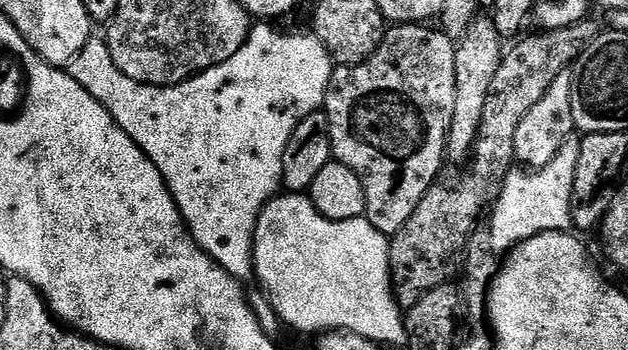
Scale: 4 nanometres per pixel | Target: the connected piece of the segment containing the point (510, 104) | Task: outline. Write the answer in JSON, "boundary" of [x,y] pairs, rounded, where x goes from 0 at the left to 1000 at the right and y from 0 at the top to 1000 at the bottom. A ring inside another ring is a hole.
{"boundary":[[[928,57],[884,86],[863,86],[857,97],[839,94],[814,129],[820,129],[814,143],[811,134],[801,151],[790,217],[783,217],[777,240],[777,277],[771,320],[764,329],[755,423],[740,477],[744,486],[731,503],[729,520],[699,514],[685,531],[675,571],[662,583],[662,606],[650,617],[650,640],[643,640],[643,651],[621,680],[621,800],[627,811],[635,874],[661,874],[666,854],[688,823],[725,791],[742,689],[752,677],[753,657],[748,654],[755,631],[766,617],[768,597],[771,611],[791,566],[796,503],[820,471],[818,411],[828,343],[834,343],[860,274],[879,251],[885,217],[903,200],[914,169],[930,149],[933,129],[952,106],[955,77],[939,60]]]}

